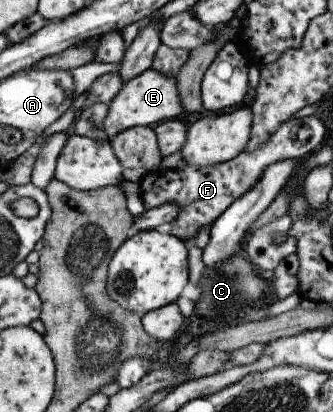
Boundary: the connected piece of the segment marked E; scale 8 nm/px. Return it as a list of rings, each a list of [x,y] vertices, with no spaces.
[[[148,68],[122,85],[118,93],[107,104],[103,131],[106,132],[108,141],[125,129],[134,126],[148,126],[172,118],[179,119],[184,115],[175,79],[174,76],[165,76],[162,72]]]

